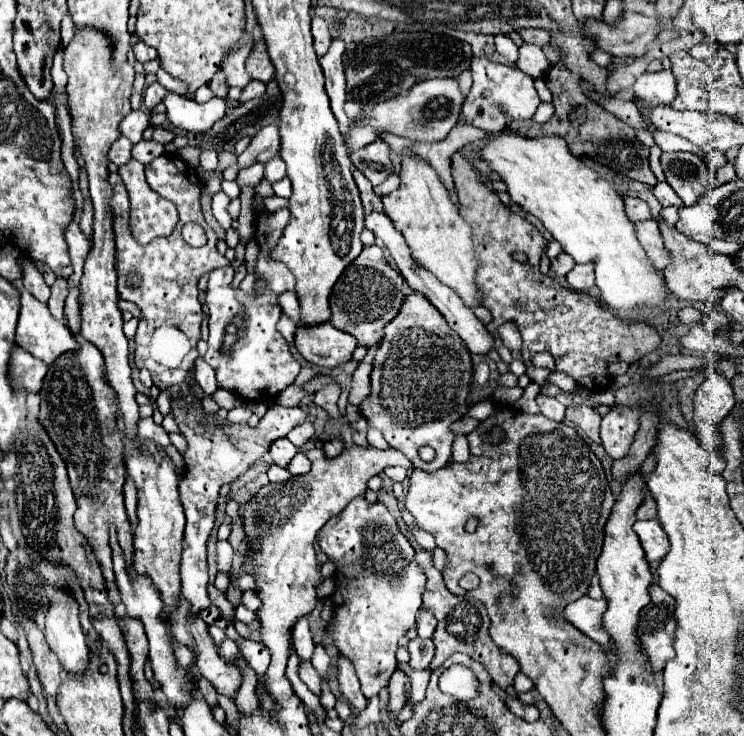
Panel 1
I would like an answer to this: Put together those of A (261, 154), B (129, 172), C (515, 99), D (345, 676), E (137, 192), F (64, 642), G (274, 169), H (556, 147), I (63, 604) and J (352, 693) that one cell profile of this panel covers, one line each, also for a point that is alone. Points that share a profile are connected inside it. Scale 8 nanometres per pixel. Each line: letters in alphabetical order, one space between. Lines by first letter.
A
B E
C
D J
F I
G
H

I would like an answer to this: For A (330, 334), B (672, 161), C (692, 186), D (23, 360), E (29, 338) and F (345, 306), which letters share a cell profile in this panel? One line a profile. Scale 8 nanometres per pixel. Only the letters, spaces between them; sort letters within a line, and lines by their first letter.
A
B C
D
E
F

